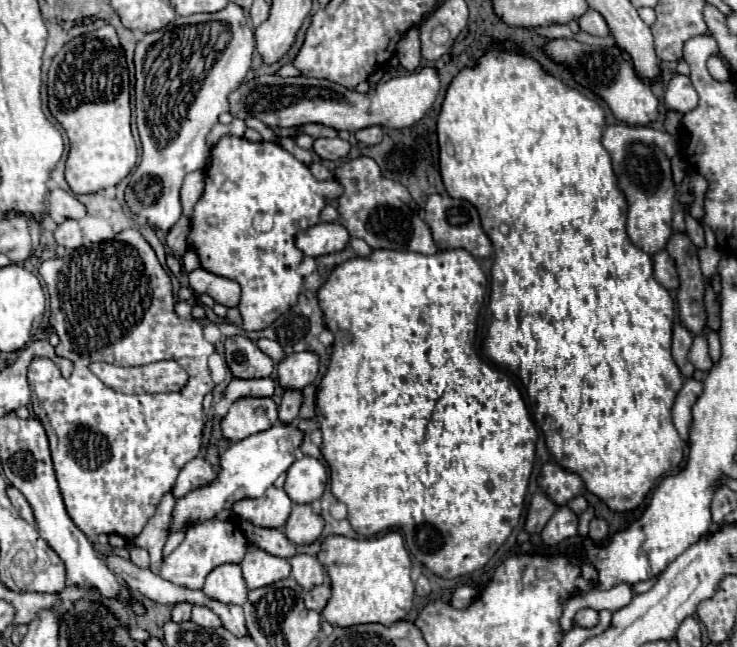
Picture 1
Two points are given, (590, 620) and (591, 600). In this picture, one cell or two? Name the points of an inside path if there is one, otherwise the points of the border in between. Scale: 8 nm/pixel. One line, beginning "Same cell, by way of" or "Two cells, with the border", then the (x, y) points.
Two cells, with the border (573, 627), (573, 619), (578, 610), (582, 610), (582, 608), (593, 608), (594, 610), (597, 610), (600, 613)

